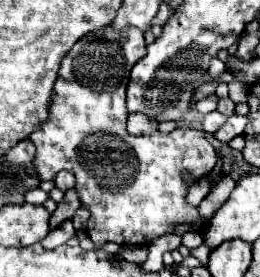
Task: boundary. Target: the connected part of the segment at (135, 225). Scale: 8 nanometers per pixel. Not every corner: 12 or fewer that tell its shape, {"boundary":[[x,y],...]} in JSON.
{"boundary":[[107,25],[61,61],[29,135],[97,247],[205,231],[185,201],[203,131],[127,135],[143,31]]}

